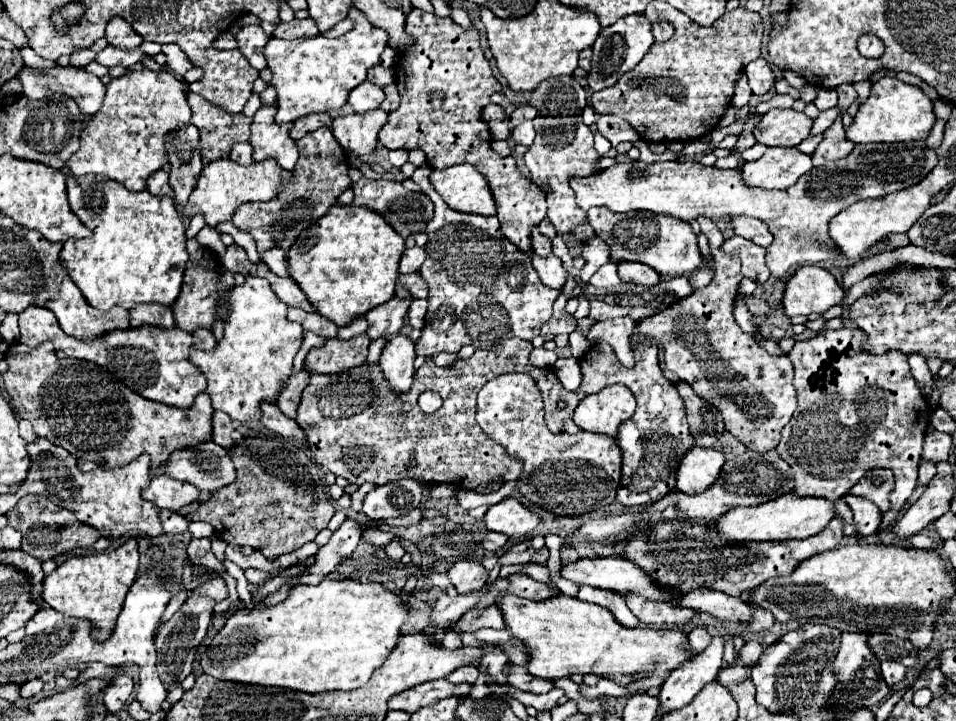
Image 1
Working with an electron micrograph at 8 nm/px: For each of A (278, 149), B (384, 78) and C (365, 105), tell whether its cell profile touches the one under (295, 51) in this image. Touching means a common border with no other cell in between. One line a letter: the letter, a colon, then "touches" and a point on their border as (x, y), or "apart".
A: touches (275, 119)
B: touches (369, 69)
C: touches (354, 88)

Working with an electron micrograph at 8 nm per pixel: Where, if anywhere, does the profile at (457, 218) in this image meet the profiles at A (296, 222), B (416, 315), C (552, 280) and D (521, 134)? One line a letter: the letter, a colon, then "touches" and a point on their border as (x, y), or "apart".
A: apart
B: touches (425, 314)
C: touches (540, 278)
D: apart

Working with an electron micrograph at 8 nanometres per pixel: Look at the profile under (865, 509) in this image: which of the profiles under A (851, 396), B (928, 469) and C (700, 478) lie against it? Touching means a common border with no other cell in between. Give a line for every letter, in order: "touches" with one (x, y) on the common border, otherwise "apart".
A: touches (881, 521)
B: apart
C: apart

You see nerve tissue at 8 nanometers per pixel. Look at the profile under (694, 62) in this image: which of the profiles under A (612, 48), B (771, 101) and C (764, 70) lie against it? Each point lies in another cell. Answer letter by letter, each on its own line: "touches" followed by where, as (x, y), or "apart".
A: touches (640, 60)
B: apart
C: touches (749, 62)

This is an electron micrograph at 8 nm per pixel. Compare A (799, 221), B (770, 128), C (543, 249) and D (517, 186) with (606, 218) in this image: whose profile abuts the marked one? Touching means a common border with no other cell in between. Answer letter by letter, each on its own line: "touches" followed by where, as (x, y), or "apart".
A: touches (640, 209)
B: apart
C: apart
D: apart

